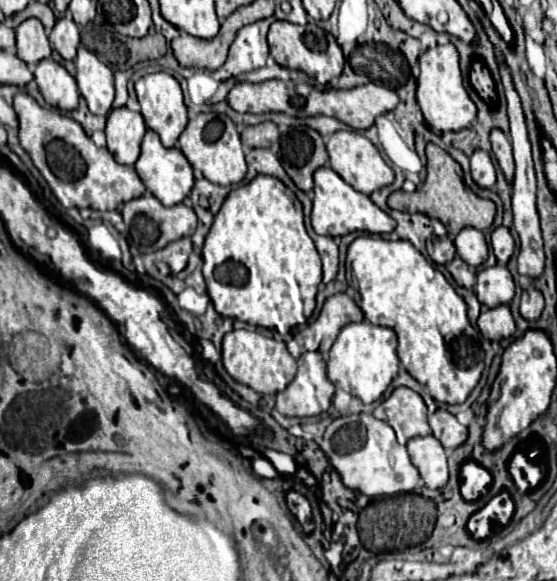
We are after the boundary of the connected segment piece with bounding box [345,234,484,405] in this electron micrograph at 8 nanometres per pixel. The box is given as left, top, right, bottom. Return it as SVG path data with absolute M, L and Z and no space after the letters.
M370 234L358 237L348 247L346 280L357 289L360 296L359 307L372 325L392 327L398 335L398 357L406 371L428 389L428 393L440 403L464 403L472 389L478 385L484 371L484 351L480 345L478 331L470 325L466 315L466 303L452 289L446 277L432 267L432 263L418 251L410 241L388 240L381 235Z

